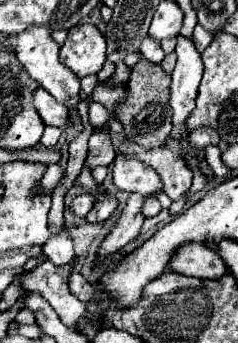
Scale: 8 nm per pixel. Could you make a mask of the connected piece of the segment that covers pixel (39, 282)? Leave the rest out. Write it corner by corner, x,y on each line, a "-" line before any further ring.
45,260
23,276
23,288
39,292
67,326
75,326
75,322
85,314
85,304
69,290
73,266
75,260
65,266
55,266
51,260

